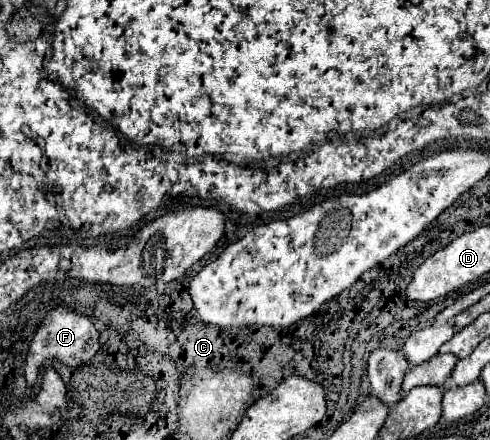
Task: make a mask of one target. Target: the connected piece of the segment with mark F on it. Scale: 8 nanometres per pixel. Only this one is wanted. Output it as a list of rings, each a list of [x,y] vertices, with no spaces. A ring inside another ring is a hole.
[[[58,307],[54,311],[50,311],[50,315],[44,319],[42,327],[36,331],[32,343],[30,343],[30,351],[28,351],[28,357],[26,357],[26,381],[30,387],[34,387],[38,375],[40,375],[40,369],[44,367],[46,361],[60,361],[68,367],[80,367],[82,363],[88,363],[100,349],[100,343],[98,343],[98,331],[96,327],[90,323],[88,317],[80,317],[78,313],[70,311],[70,309],[64,309],[64,307]]]

